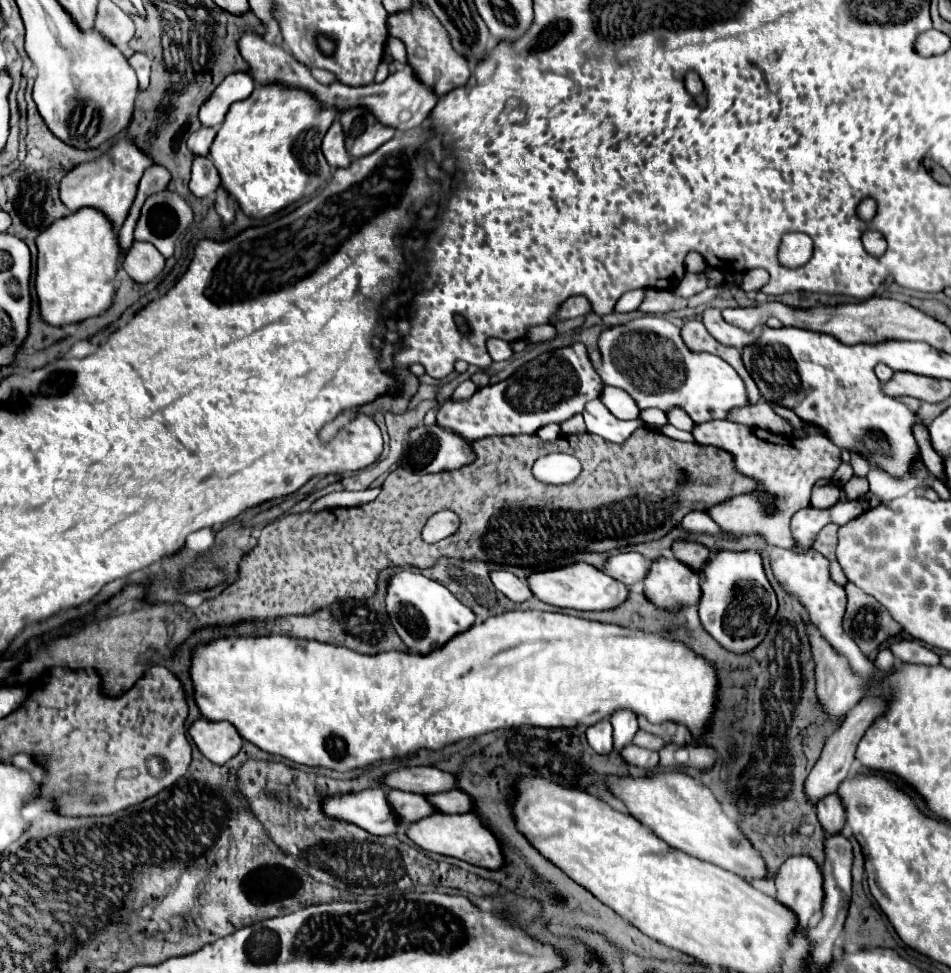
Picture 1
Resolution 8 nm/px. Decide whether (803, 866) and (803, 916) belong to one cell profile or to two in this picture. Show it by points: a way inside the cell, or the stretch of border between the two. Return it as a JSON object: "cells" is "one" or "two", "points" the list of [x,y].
{"cells":"one","points":[[807,891]]}

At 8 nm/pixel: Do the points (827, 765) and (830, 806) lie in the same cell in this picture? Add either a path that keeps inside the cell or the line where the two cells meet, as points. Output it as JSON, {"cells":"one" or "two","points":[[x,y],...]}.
{"cells":"two","points":[[815,807],[816,804],[820,803],[820,800],[823,800],[824,798],[826,798],[826,796],[831,796],[833,793],[836,793]]}

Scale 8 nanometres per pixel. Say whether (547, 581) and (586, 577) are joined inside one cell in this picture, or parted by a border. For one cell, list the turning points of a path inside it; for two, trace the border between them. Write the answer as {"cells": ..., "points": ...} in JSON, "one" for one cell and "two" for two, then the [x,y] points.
{"cells":"one","points":[[548,579]]}

